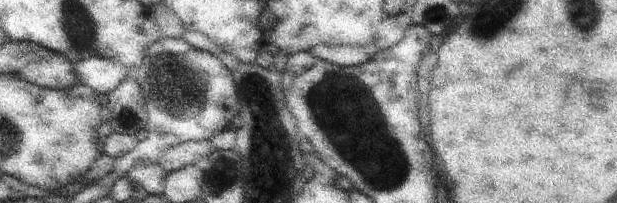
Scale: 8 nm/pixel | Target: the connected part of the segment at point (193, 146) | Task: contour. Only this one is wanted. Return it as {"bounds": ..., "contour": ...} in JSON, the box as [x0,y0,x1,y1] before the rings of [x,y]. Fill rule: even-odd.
{"bounds":[157,141,215,173],"contour":[[[185,141],[170,146],[163,156],[158,160],[157,164],[161,165],[168,173],[181,170],[187,165],[195,165],[197,160],[204,156],[209,156],[211,151],[215,149],[211,141]]]}

